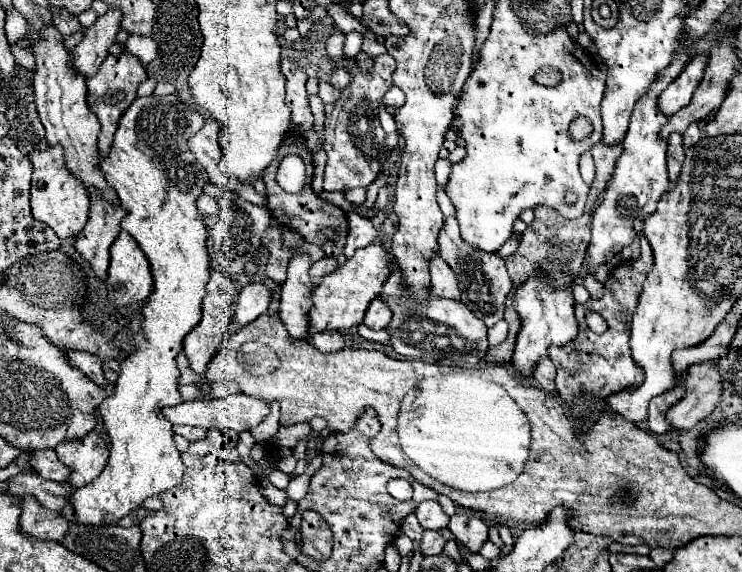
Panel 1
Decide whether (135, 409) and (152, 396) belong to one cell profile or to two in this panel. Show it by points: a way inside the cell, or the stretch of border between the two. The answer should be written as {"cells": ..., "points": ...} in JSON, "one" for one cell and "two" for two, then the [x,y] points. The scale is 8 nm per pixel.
{"cells":"one","points":[[135,407]]}

